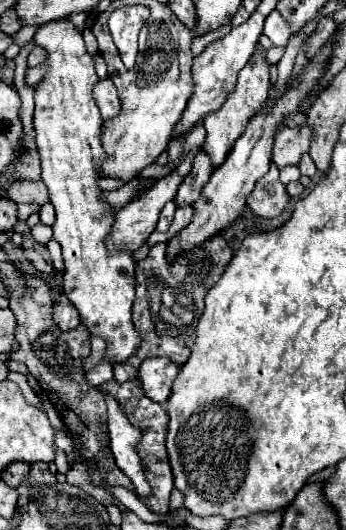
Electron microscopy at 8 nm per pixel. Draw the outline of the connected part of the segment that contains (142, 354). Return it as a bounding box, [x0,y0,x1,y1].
[115,236,233,382]

